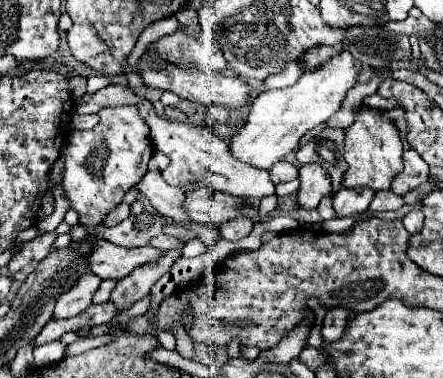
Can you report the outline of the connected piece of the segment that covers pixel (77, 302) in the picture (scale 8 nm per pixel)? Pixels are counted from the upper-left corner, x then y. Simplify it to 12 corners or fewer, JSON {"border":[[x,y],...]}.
{"border":[[88,272],[64,292],[54,318],[72,318],[92,304],[100,278]]}

